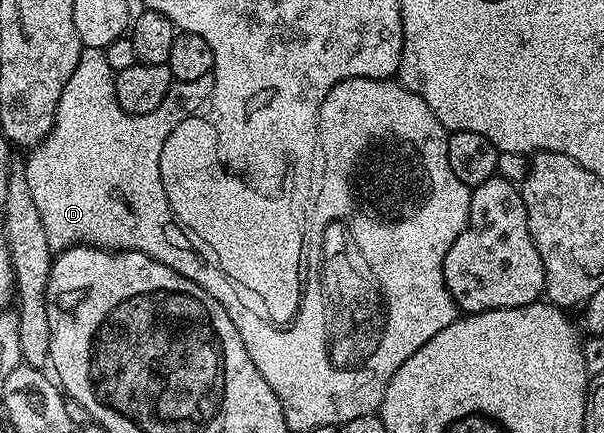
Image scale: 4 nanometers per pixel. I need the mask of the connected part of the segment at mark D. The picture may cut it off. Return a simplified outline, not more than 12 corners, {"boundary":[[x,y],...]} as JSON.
{"boundary":[[83,50],[25,156],[54,253],[162,263],[154,114]]}

